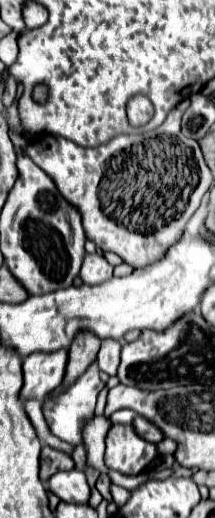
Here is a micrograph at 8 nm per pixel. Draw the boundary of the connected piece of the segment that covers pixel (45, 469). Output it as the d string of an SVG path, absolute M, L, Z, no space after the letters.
M43 447L40 455L39 477L41 481L46 482L53 474L58 471L68 471L75 467L73 459L57 449Z

